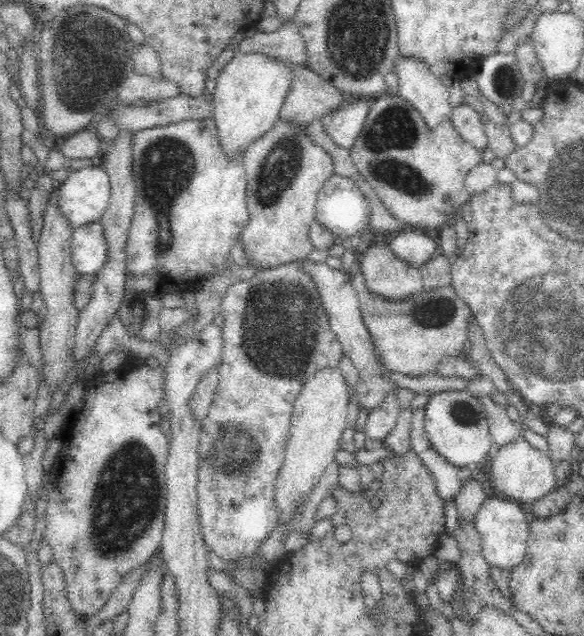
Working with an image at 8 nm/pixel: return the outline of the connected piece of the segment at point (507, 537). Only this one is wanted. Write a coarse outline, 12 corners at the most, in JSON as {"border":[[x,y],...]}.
{"border":[[493,493],[472,521],[488,564],[521,562],[529,536],[522,504]]}

